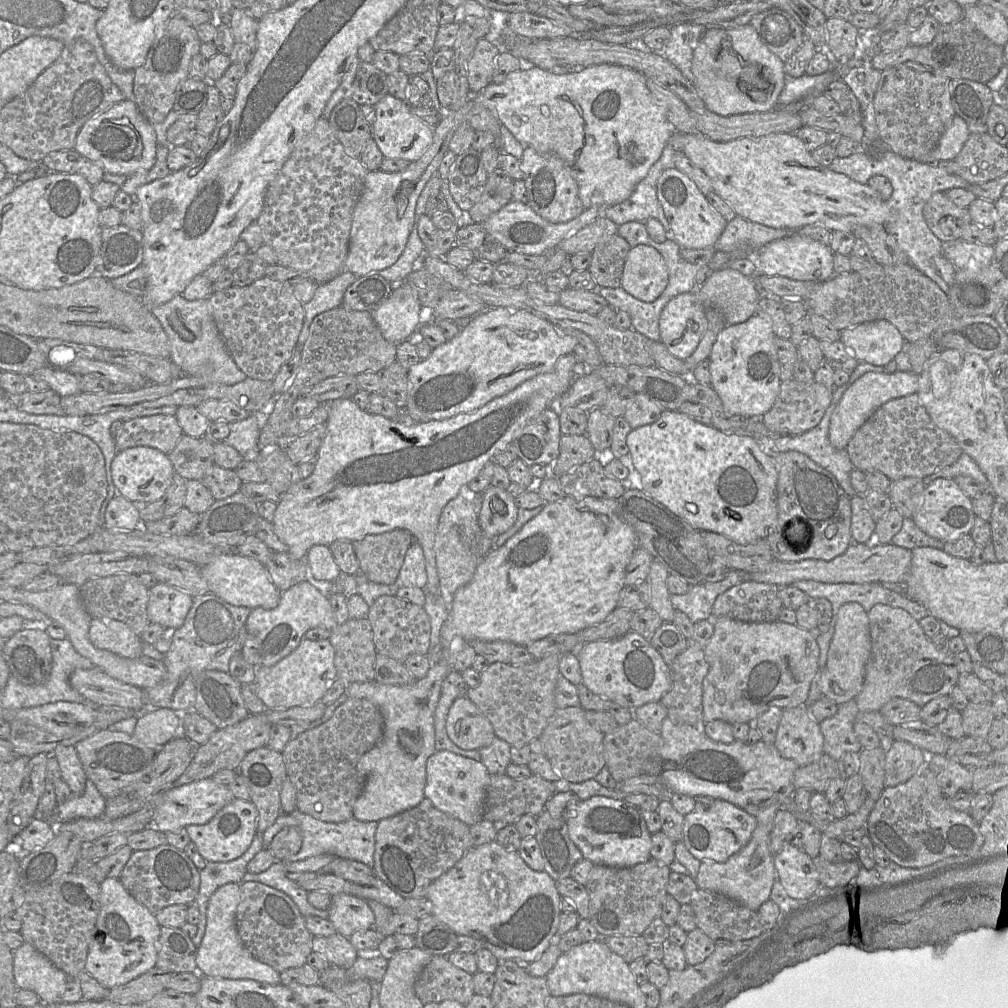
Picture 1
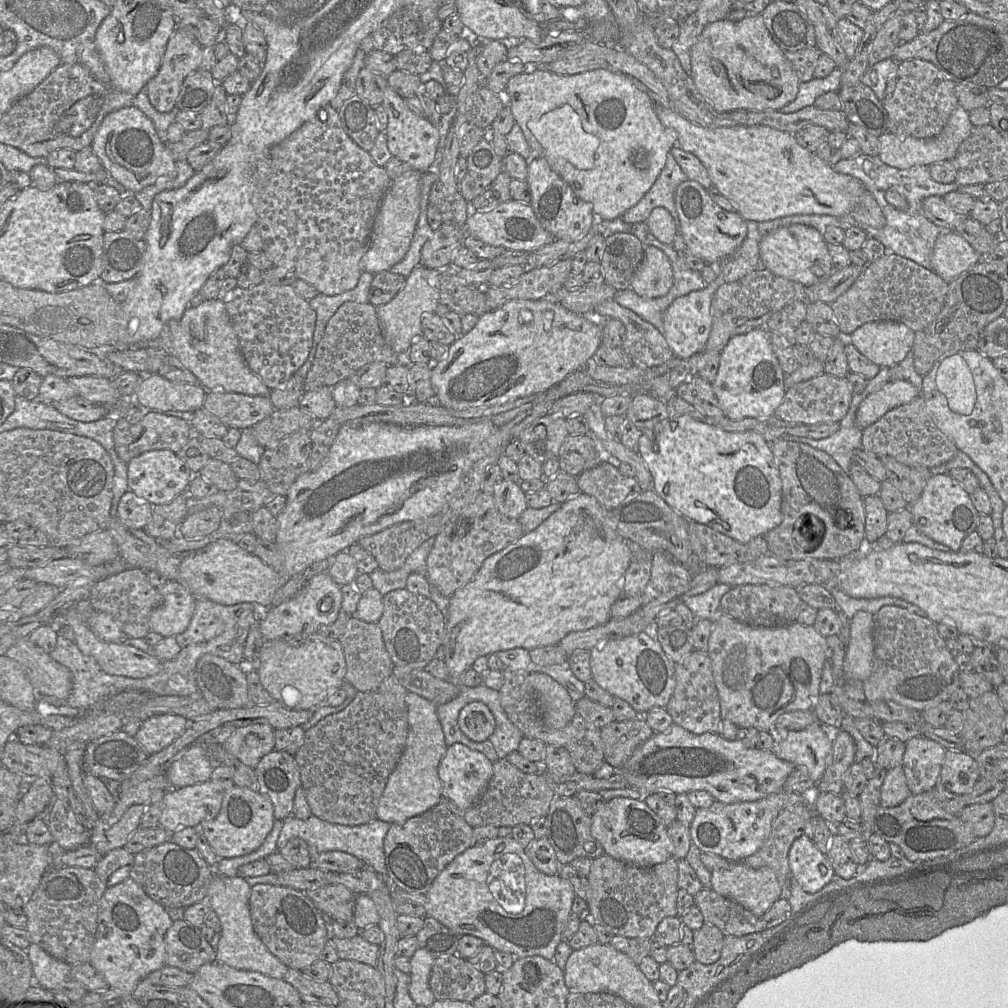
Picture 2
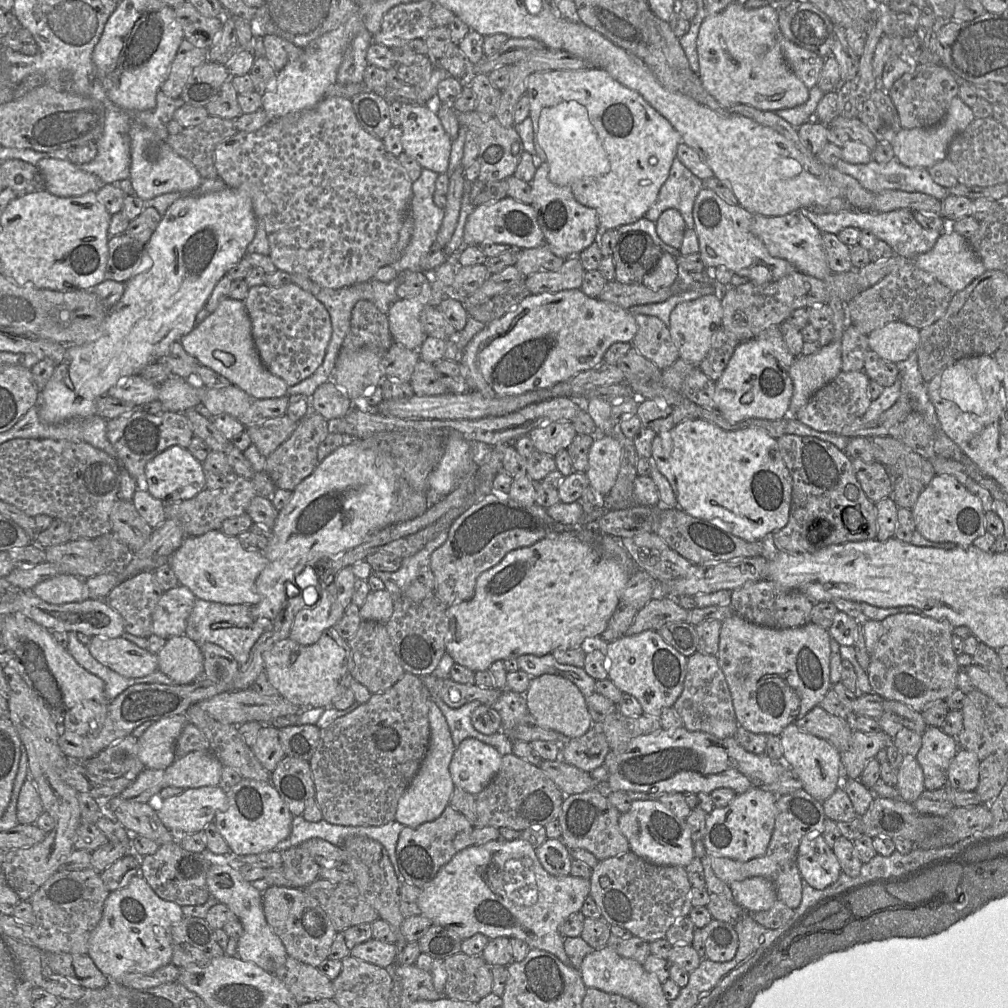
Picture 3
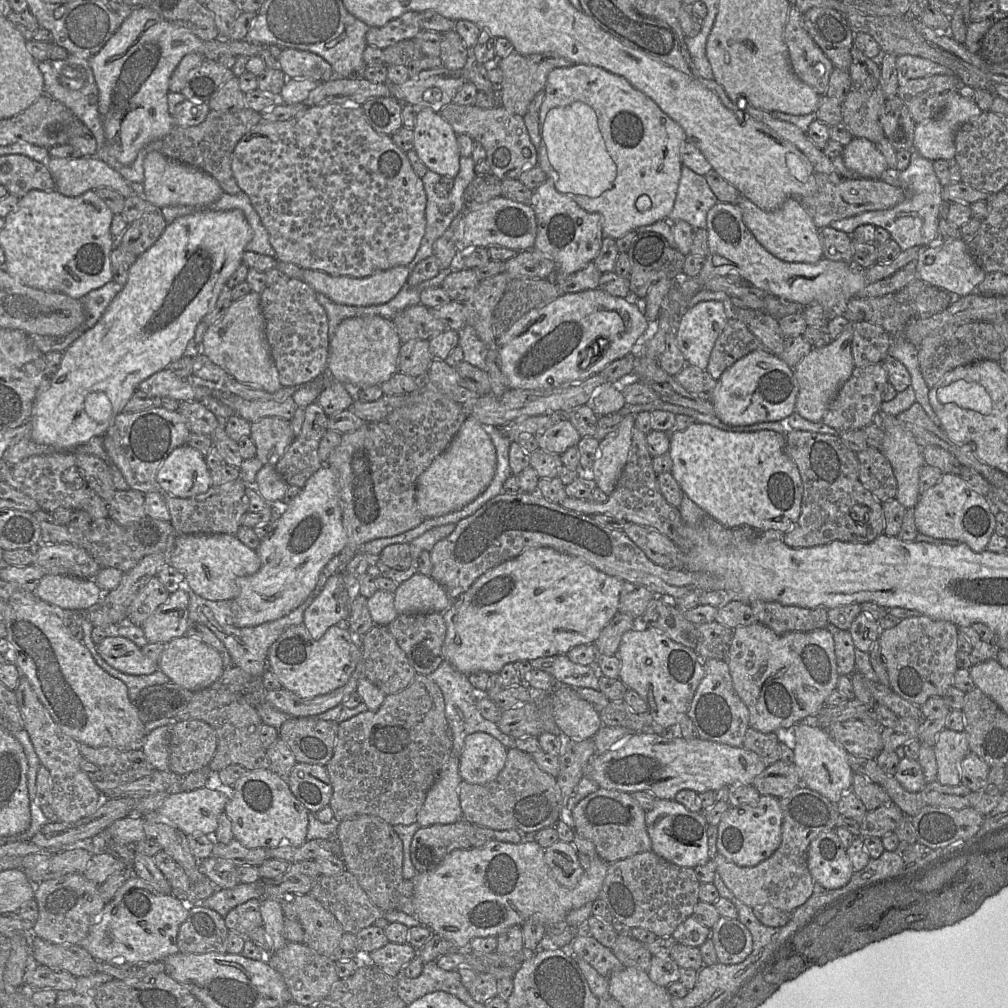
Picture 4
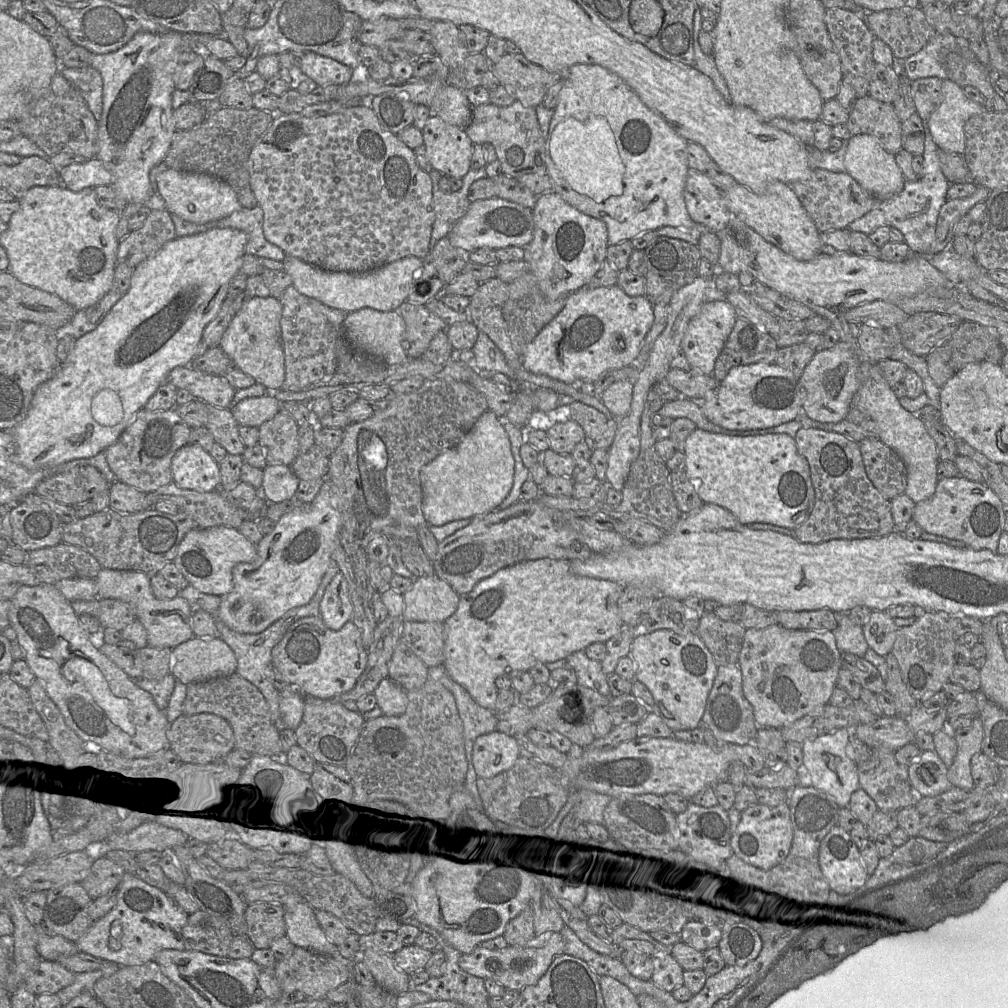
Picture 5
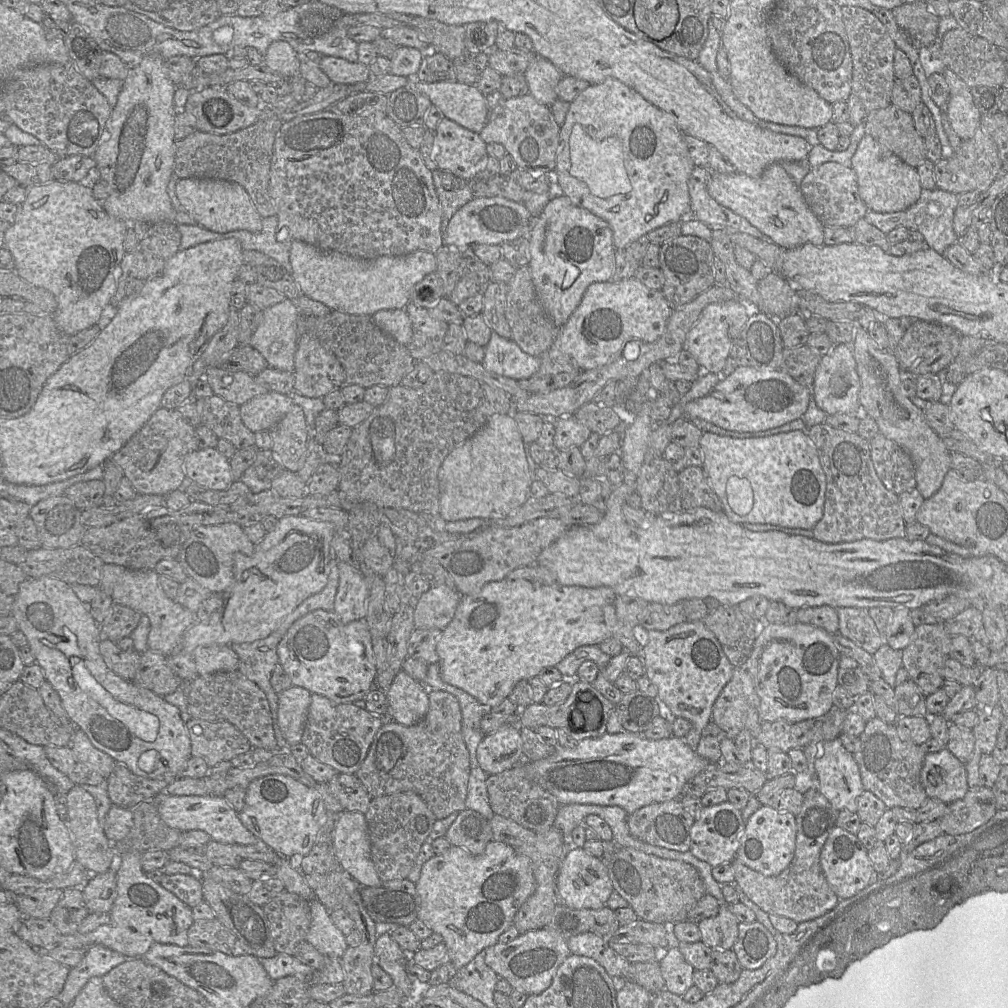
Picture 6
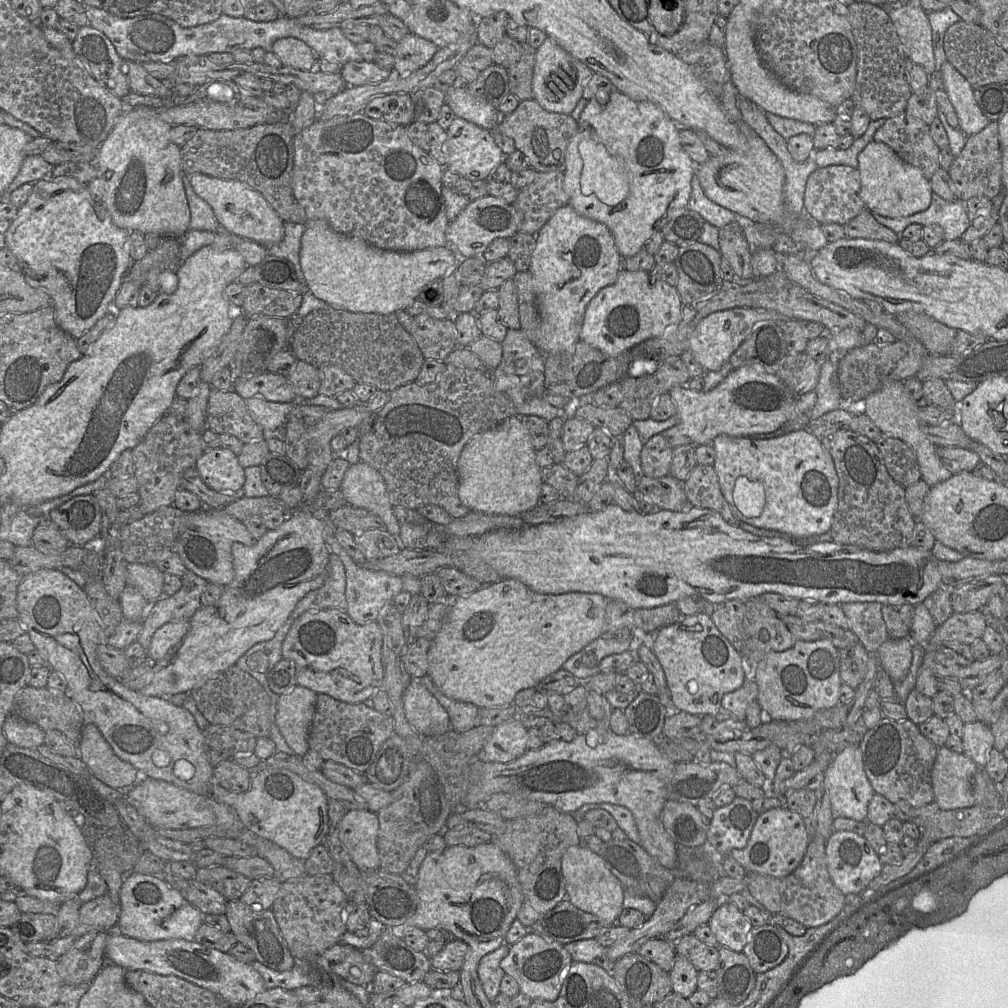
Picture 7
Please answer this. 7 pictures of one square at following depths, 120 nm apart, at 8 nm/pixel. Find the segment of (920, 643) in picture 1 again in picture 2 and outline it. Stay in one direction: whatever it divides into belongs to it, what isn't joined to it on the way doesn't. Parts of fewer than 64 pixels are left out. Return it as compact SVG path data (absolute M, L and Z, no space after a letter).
M884 605L873 615L874 655L872 674L864 681L865 701L886 700L923 712L946 701L960 688L960 669L940 636L937 623L904 608Z

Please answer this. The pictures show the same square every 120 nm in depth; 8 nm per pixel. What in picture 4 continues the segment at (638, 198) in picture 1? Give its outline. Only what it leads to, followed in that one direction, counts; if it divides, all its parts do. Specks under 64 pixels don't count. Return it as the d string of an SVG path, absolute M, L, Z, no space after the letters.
M682 165L674 206L665 221L672 224L682 220L693 229L705 229L707 213L717 202L705 176Z

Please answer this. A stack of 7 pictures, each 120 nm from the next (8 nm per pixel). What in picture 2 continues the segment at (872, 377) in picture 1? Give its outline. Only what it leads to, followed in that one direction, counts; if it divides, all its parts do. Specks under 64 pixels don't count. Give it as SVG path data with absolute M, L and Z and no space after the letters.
M906 380L886 383L879 391L866 396L859 405L855 422L866 429L882 418L888 411L912 402L919 396L917 388Z

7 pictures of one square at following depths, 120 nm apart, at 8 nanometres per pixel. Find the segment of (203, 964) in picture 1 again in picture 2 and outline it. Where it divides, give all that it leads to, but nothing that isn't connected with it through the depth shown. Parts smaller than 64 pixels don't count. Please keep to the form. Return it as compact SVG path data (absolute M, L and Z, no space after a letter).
M214 875L207 897L222 927L215 962L237 970L259 972L271 978L283 979L288 967L268 950L254 931L249 908L250 895L251 886L245 878Z

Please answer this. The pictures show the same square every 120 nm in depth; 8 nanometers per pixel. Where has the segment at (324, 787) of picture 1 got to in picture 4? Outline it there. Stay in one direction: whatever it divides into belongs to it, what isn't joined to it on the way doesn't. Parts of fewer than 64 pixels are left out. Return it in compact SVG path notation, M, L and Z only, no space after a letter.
M416 673L408 687L398 693L386 695L378 710L361 712L339 723L334 753L330 761L325 765L333 786L333 794L329 807L333 810L334 819L338 822L342 822L357 815L367 814L380 817L391 826L415 823L417 821L418 812L425 801L429 789L432 787L443 766L451 756L452 748L453 742L445 715L445 702L442 691L439 686L426 675Z

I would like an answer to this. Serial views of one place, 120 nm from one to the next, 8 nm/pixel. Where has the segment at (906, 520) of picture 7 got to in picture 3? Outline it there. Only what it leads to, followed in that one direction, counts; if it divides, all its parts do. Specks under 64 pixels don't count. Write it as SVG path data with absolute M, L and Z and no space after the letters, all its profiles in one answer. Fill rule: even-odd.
M784 434L776 440L792 477L789 520L772 535L777 550L815 553L834 544L875 540L878 531L875 503L862 490L846 452L817 437ZM846 507L854 507L861 514L861 518L853 515L855 524L850 524L856 531L849 530L843 522L842 512Z

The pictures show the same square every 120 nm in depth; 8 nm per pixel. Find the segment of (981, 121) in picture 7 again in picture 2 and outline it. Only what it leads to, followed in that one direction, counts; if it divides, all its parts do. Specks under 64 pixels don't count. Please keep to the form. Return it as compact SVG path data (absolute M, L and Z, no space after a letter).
M958 106L951 113L943 130L935 137L920 139L915 137L898 137L892 133L885 133L878 137L878 157L889 166L898 169L907 169L913 166L927 165L950 160L955 156L960 144L968 137L972 128L969 112Z

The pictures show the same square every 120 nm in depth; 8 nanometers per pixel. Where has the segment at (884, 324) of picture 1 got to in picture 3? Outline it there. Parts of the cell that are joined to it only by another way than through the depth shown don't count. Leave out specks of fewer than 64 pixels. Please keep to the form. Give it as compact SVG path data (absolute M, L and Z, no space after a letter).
M901 321L889 322L868 334L869 349L894 363L906 360L919 341L919 329Z

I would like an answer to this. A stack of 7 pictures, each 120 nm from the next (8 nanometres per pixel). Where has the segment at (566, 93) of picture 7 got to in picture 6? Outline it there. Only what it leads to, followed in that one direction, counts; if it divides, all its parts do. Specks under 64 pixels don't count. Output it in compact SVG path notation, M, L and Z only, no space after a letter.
M534 53L534 59L524 75L529 94L538 102L551 106L558 99L556 87L565 75L549 60Z

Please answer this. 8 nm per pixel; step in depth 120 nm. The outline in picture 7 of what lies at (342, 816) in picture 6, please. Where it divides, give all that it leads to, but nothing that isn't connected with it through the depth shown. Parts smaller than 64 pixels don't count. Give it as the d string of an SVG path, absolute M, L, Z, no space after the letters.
M367 809L348 810L340 821L340 839L351 860L361 871L380 868L378 830L377 813Z

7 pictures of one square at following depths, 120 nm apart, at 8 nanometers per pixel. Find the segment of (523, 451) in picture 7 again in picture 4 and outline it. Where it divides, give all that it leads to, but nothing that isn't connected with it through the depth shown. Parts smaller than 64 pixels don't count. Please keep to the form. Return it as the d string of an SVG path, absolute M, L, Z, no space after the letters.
M468 417L450 442L418 477L416 503L424 518L433 518L457 511L474 501L491 484L497 465L496 449L485 426Z

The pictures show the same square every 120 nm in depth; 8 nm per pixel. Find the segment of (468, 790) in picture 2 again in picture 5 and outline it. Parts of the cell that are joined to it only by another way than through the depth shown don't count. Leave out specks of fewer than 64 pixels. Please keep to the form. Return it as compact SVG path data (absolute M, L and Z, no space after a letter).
M493 731L476 738L472 764L478 778L489 779L510 769L520 757L516 738Z

